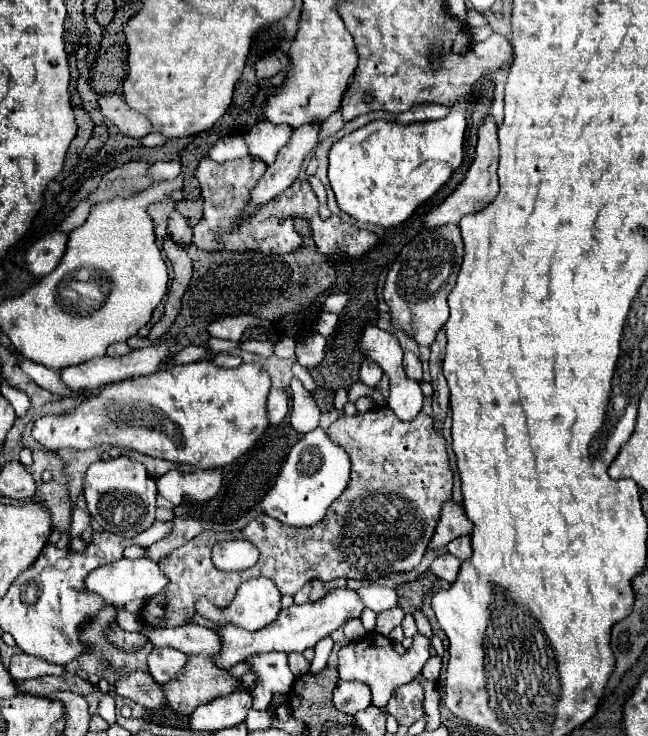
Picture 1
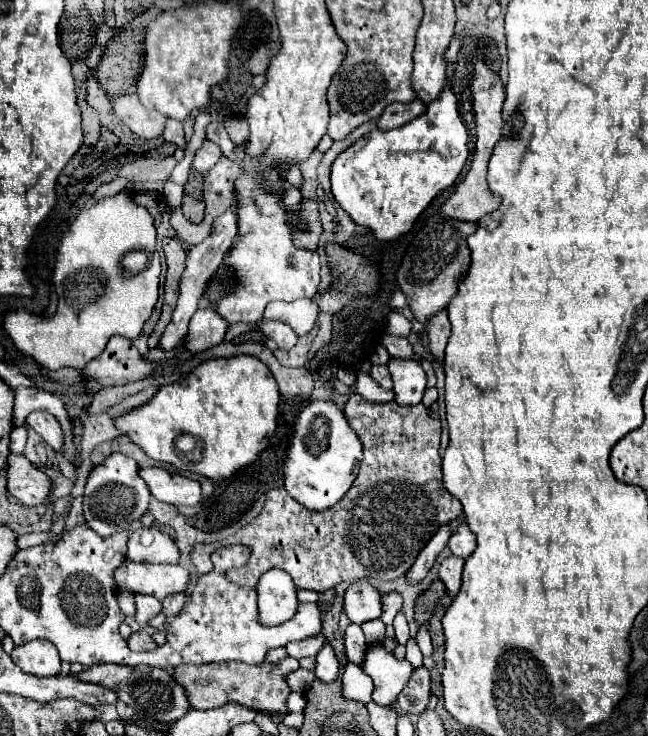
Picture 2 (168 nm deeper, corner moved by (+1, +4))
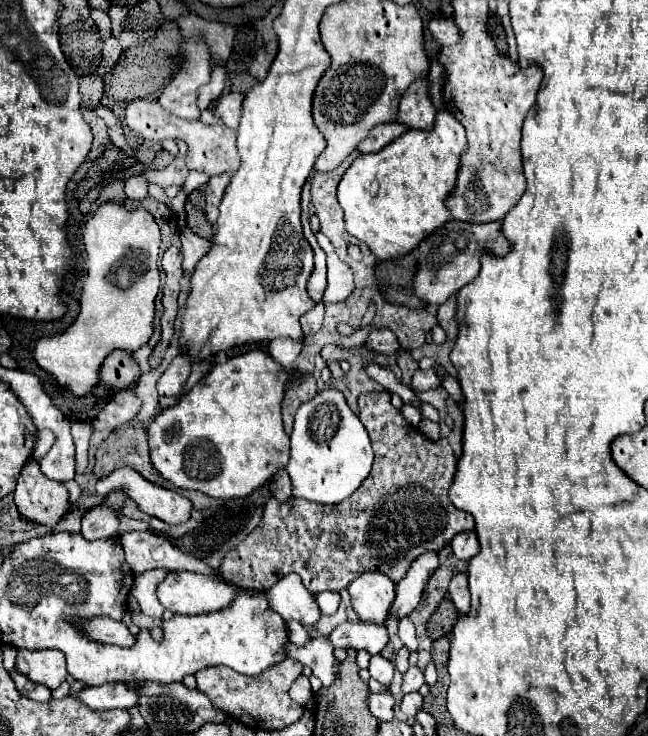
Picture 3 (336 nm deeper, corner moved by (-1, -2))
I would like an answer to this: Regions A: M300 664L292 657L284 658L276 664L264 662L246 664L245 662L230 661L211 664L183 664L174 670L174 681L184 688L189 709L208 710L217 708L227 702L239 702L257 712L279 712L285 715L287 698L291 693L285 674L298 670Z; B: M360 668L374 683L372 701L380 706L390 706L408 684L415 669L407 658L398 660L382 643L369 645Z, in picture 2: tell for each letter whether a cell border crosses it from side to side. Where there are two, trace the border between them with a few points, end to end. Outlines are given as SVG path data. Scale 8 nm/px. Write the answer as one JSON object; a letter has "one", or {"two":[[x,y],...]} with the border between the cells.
{"A":"one","B":"one"}

